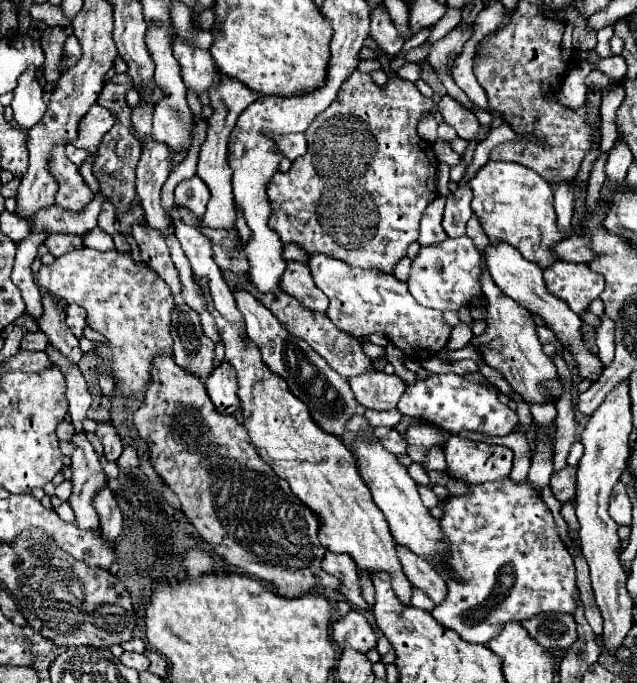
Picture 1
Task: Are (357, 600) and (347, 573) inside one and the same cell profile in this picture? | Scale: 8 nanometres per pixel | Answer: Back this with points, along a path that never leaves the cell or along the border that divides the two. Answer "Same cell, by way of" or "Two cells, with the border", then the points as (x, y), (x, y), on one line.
Same cell, by way of (353, 587)

